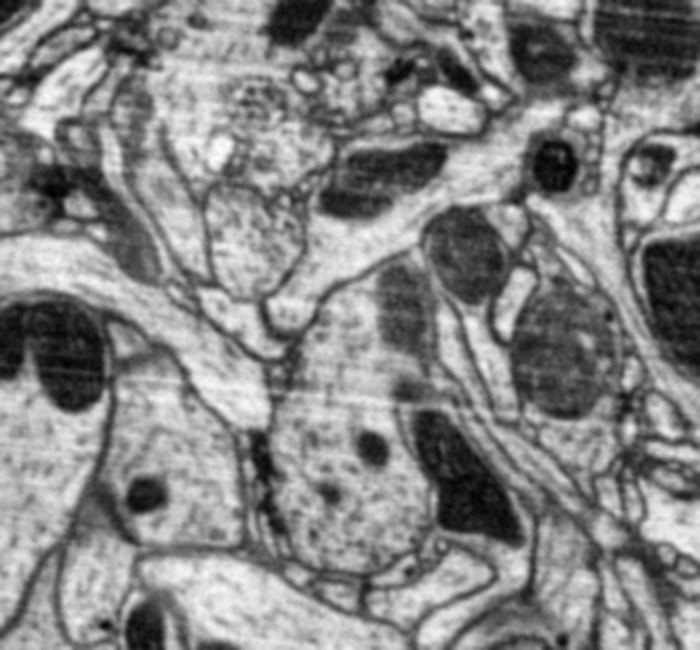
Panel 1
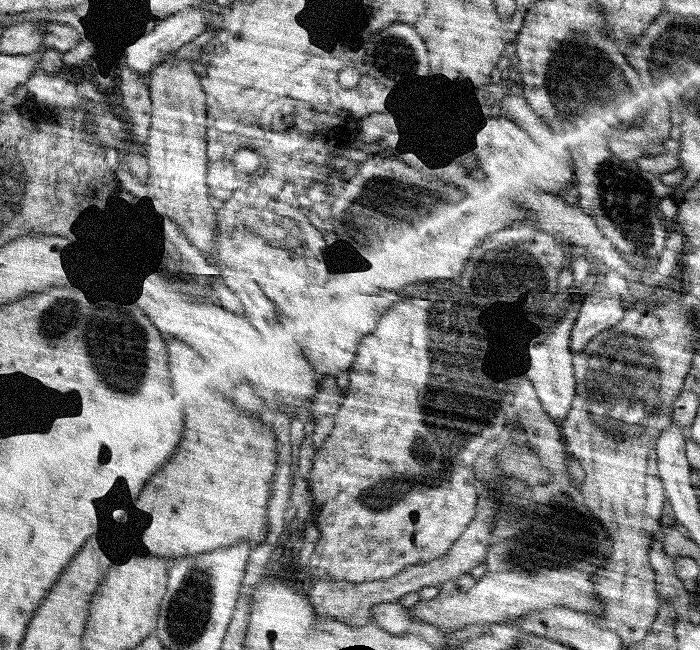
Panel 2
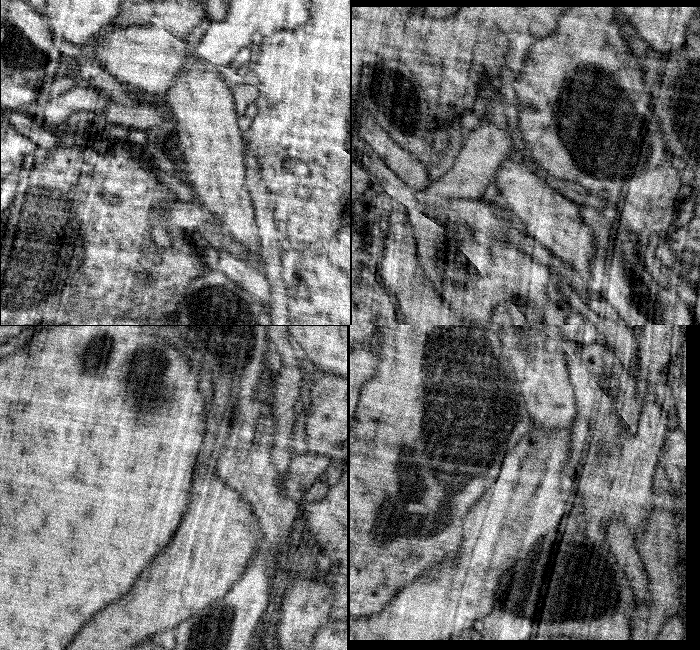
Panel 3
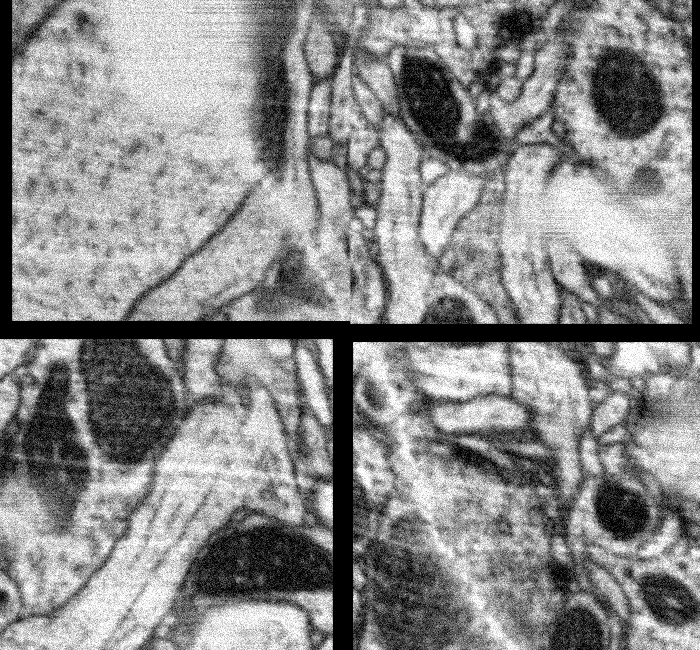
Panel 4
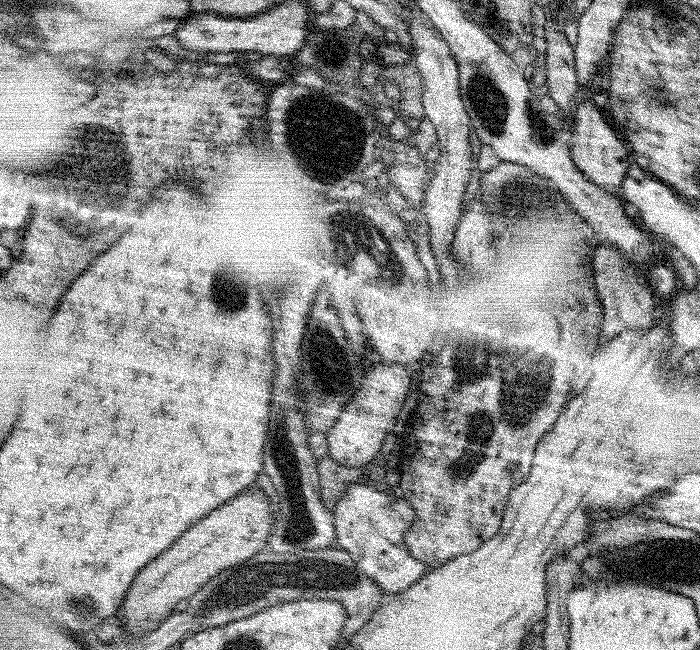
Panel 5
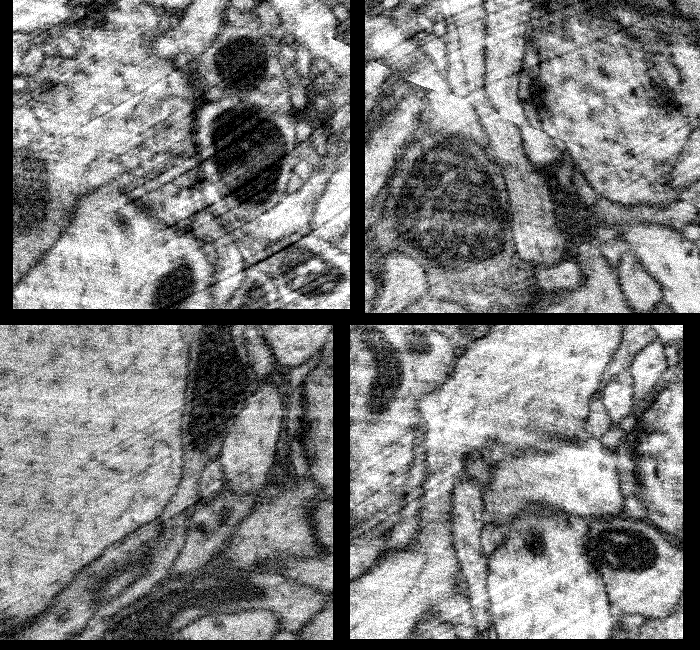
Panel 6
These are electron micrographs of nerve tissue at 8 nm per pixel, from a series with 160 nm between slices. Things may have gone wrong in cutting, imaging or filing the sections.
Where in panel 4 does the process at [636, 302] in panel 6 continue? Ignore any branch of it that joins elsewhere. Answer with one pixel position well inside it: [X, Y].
[278, 344]

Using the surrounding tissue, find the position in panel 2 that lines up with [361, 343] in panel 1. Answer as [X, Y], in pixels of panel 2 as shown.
[428, 365]

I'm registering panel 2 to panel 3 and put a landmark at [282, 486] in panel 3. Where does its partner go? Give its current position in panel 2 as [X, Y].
[281, 432]

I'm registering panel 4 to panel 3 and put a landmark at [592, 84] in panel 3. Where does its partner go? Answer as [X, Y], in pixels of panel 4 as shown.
[618, 50]

